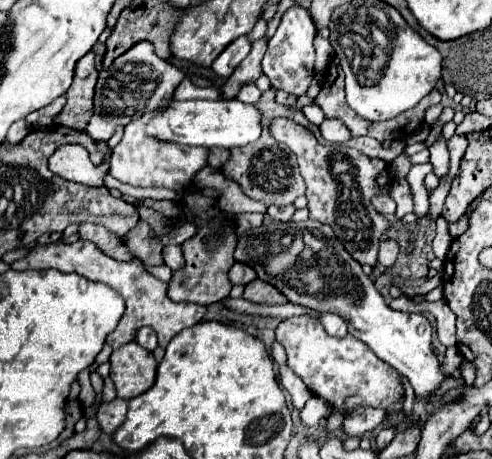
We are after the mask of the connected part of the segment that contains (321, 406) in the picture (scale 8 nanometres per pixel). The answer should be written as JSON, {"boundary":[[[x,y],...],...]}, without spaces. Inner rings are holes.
{"boundary":[[[312,397],[307,401],[303,410],[301,410],[300,418],[305,426],[310,427],[317,424],[321,418],[329,416],[331,411],[331,406],[323,399]]]}

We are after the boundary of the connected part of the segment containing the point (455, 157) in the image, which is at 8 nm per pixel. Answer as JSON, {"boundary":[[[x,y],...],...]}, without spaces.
{"boundary":[[[455,134],[452,138],[448,140],[448,150],[449,150],[449,178],[455,178],[457,170],[460,168],[460,161],[464,155],[464,152],[468,146],[468,141],[466,135]]]}

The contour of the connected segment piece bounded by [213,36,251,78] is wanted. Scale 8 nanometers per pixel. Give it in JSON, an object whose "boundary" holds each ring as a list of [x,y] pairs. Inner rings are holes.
{"boundary":[[[241,36],[237,38],[235,42],[231,42],[219,56],[217,60],[213,62],[213,70],[219,78],[229,78],[235,68],[241,64],[241,60],[249,54],[251,50],[251,42],[247,40],[247,36]]]}

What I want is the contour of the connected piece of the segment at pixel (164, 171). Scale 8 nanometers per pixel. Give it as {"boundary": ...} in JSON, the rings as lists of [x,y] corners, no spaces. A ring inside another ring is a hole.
{"boundary":[[[145,114],[125,126],[123,138],[111,154],[109,174],[119,182],[131,186],[165,186],[179,190],[189,184],[195,172],[207,164],[207,148],[181,148],[175,144],[157,144],[157,140],[149,140],[149,136],[145,136],[145,124],[149,122],[149,116],[151,114]]]}

